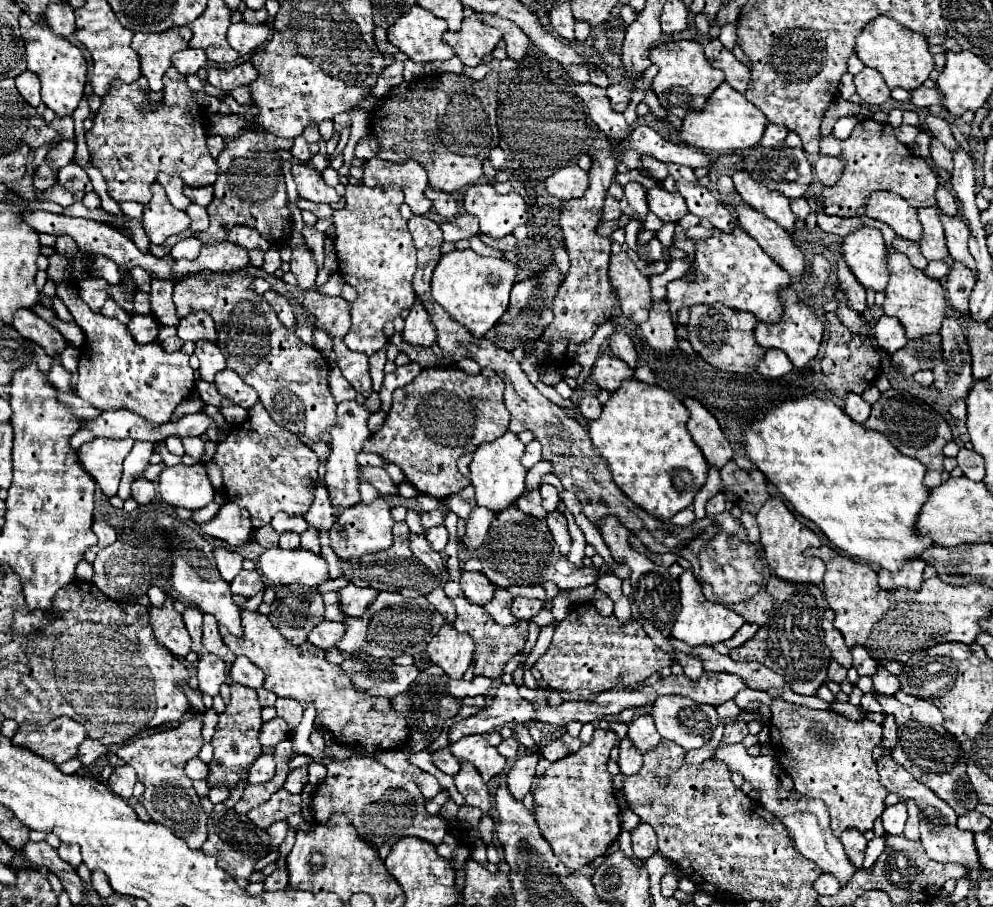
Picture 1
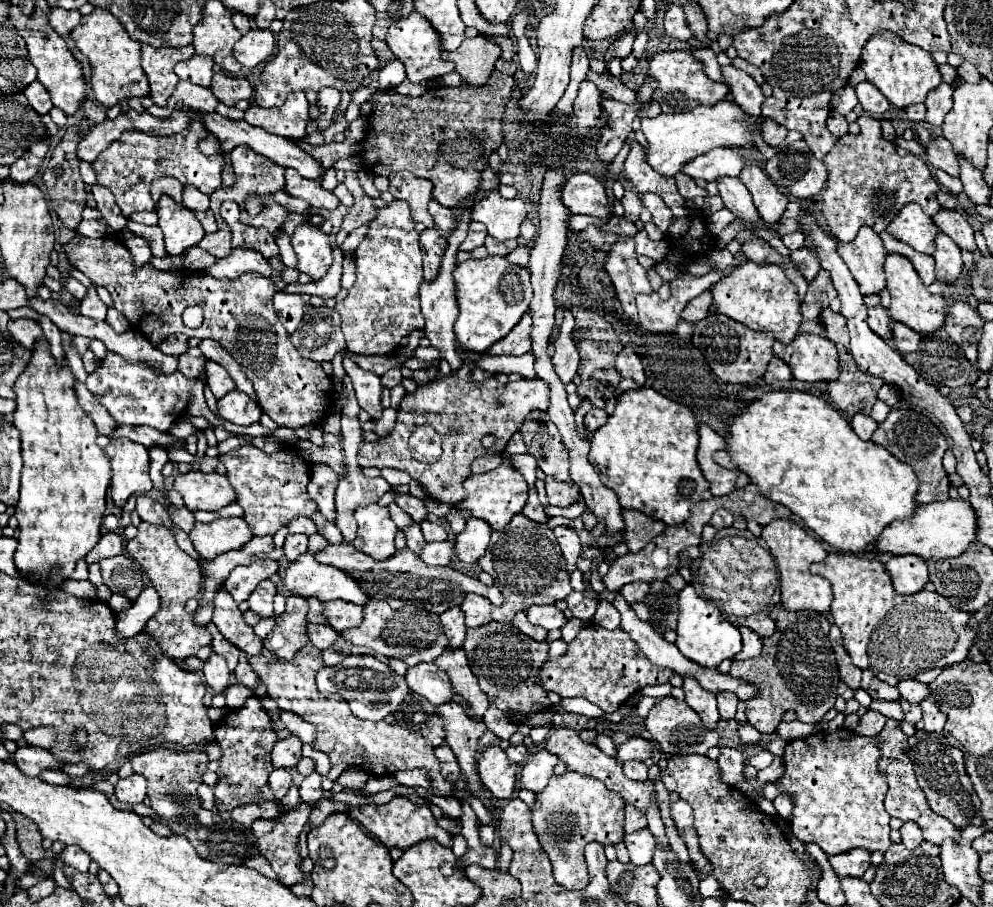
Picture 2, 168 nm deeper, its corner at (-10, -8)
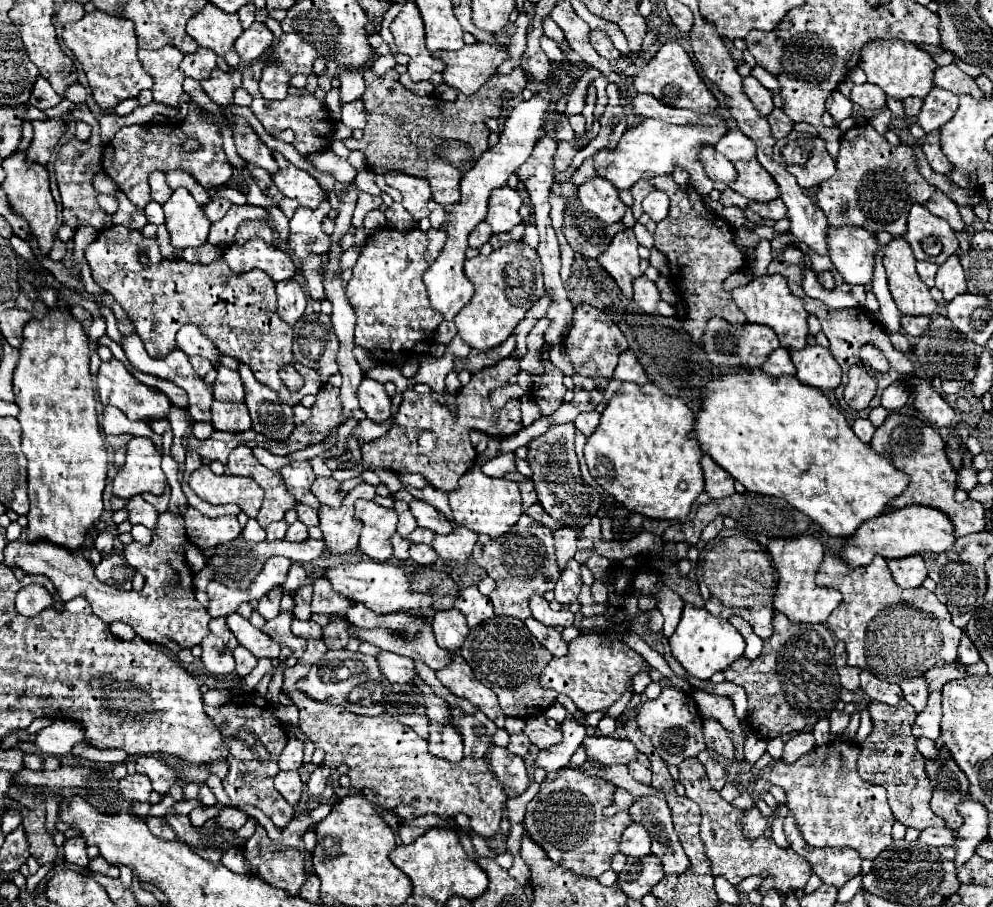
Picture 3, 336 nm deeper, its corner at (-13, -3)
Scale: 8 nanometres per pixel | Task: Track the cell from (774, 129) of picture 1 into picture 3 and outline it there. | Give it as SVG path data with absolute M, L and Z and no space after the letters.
M772 109L772 113L766 119L768 119L768 123L772 127L772 135L776 139L782 139L792 131L792 121L782 113L782 109Z

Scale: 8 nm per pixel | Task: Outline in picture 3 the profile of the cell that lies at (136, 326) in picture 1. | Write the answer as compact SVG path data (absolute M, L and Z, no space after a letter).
M184 325L176 335L176 345L178 345L178 349L182 349L190 357L200 355L200 357L210 359L214 365L218 365L216 363L218 349L214 347L214 343L208 337L204 337L200 333L200 329L196 325Z

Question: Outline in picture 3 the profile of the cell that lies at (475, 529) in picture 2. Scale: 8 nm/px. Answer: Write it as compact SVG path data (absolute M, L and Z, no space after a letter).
M464 525L454 527L454 533L448 535L436 535L432 541L432 547L440 555L442 561L468 561L472 557L472 549L476 545L478 533L472 529L466 529Z

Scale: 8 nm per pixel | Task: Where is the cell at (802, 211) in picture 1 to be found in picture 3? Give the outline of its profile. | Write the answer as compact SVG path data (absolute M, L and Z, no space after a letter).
M774 199L770 203L756 203L756 201L750 201L748 207L758 213L762 219L768 219L768 221L780 221L786 217L786 207L782 203L782 199Z

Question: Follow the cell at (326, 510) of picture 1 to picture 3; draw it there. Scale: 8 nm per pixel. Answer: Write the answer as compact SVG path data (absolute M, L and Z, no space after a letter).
M318 477L314 483L312 483L312 493L318 497L318 501L322 505L328 505L328 507L338 507L342 497L352 491L358 483L362 481L356 481L354 479L348 479L348 481L336 481L334 477L330 479L324 479L324 477Z

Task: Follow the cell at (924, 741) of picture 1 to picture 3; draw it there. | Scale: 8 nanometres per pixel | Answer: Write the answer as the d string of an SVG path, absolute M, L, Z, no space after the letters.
M938 753L936 759L924 759L924 761L928 779L934 787L930 807L954 831L962 825L962 815L958 813L958 801L970 795L968 777L962 773L962 769L956 765L952 757L950 761L942 761L942 755Z

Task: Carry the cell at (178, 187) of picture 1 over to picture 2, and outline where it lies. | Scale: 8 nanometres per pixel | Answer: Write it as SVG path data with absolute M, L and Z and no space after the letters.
M163 176L163 178L157 178L153 184L151 184L151 198L157 202L163 194L175 198L177 202L181 202L181 182L175 180L175 178L169 178L169 176Z

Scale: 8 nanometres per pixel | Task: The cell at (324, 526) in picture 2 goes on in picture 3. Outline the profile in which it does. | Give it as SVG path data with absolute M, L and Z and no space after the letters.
M294 461L292 465L286 465L280 473L284 477L284 483L286 483L288 491L298 499L298 503L304 503L304 505L312 507L314 511L318 511L322 507L310 491L310 485L316 479L310 461Z

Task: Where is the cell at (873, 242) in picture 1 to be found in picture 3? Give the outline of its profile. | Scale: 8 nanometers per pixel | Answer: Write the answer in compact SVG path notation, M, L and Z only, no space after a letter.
M862 227L828 229L828 249L836 271L850 285L868 285L874 277L878 239Z

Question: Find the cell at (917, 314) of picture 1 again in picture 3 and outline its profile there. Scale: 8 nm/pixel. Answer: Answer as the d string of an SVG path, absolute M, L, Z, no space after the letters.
M894 237L884 247L884 267L888 275L890 293L904 315L934 315L938 303L932 299L926 285L916 273L916 257L910 243L902 237Z

